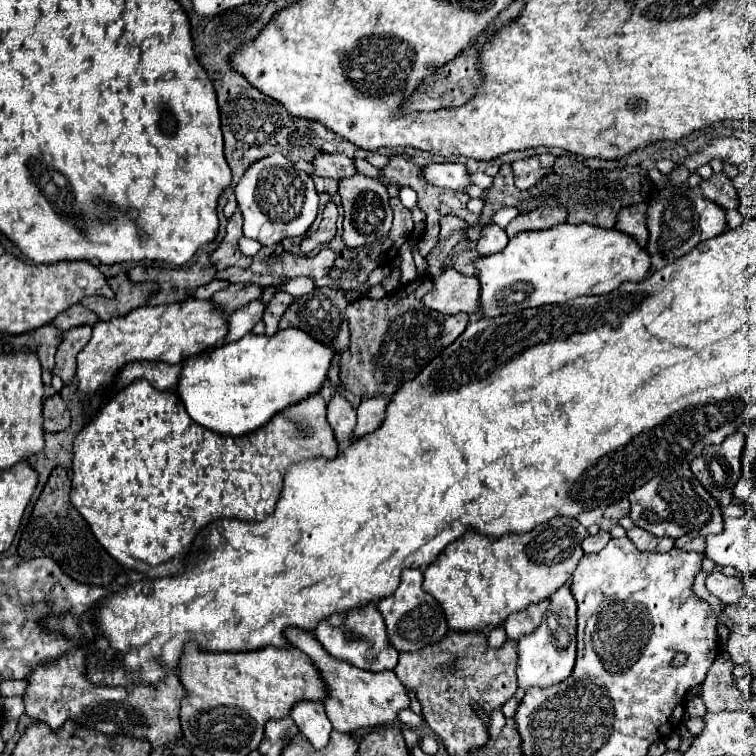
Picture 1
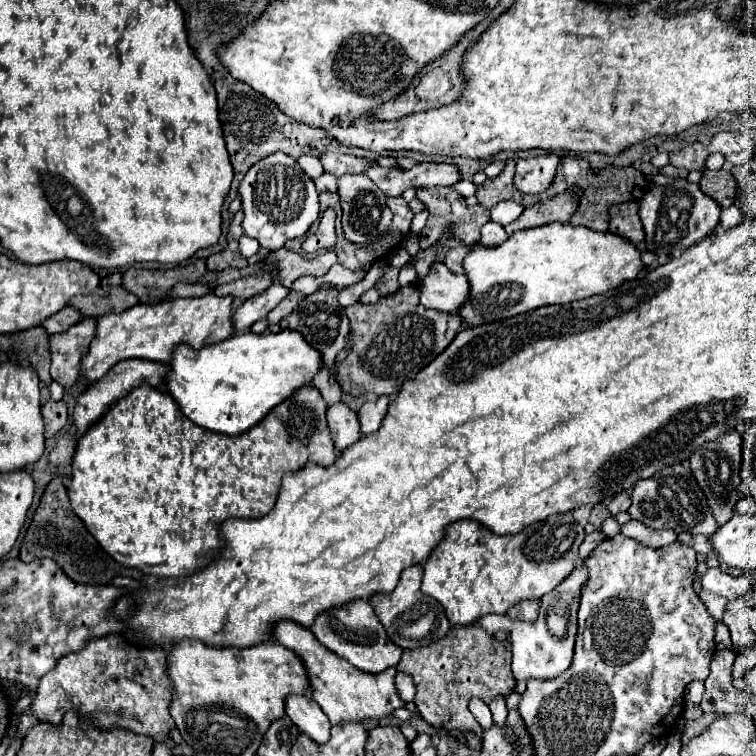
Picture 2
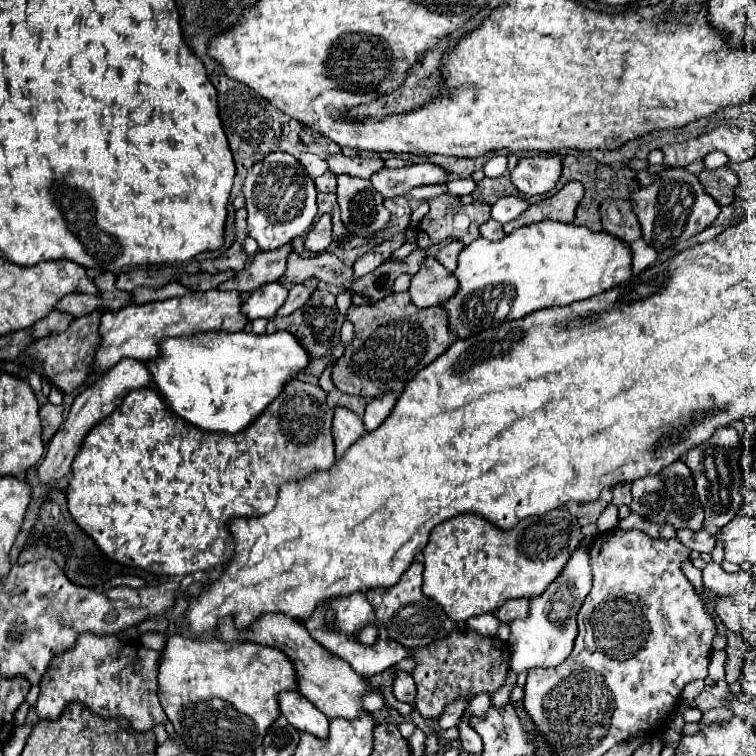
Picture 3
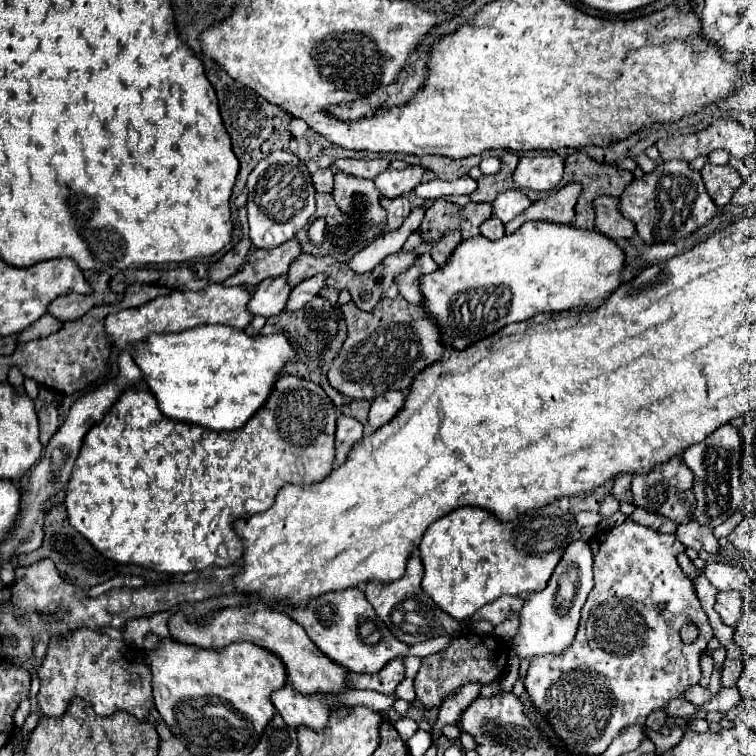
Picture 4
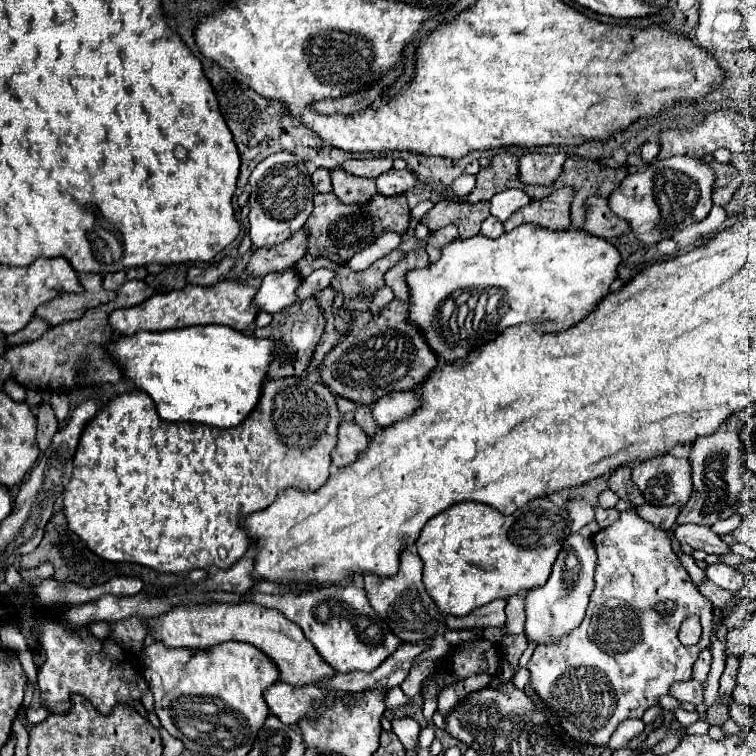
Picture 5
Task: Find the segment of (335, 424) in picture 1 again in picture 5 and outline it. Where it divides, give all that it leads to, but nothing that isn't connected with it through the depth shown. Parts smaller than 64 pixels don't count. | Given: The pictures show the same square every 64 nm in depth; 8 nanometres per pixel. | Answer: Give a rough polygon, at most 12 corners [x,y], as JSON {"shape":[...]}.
{"shape":[[342,420],[334,468],[352,464],[368,444],[356,422]]}

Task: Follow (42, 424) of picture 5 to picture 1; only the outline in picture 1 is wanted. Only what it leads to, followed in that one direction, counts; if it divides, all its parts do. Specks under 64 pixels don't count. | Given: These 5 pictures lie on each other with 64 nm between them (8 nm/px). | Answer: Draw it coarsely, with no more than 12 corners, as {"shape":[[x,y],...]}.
{"shape":[[60,394],[44,400],[44,430],[62,432],[70,412]]}

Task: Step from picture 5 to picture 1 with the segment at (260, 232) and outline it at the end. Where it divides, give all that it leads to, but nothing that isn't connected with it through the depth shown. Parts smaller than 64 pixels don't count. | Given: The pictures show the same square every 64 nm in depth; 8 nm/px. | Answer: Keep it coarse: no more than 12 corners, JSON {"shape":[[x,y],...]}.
{"shape":[[282,154],[252,164],[234,194],[244,236],[302,236],[318,214],[312,178]]}

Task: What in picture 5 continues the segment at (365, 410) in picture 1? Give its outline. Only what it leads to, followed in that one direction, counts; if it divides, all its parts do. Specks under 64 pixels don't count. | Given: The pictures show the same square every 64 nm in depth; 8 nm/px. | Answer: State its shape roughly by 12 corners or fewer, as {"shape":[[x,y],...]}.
{"shape":[[390,392],[376,400],[372,416],[380,428],[410,416],[418,394]]}

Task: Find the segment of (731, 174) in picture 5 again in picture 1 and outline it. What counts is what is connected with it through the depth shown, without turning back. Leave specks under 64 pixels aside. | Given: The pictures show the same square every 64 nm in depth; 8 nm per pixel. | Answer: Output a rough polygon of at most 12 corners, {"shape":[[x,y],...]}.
{"shape":[[722,172],[700,190],[724,210],[740,206],[732,180]]}

